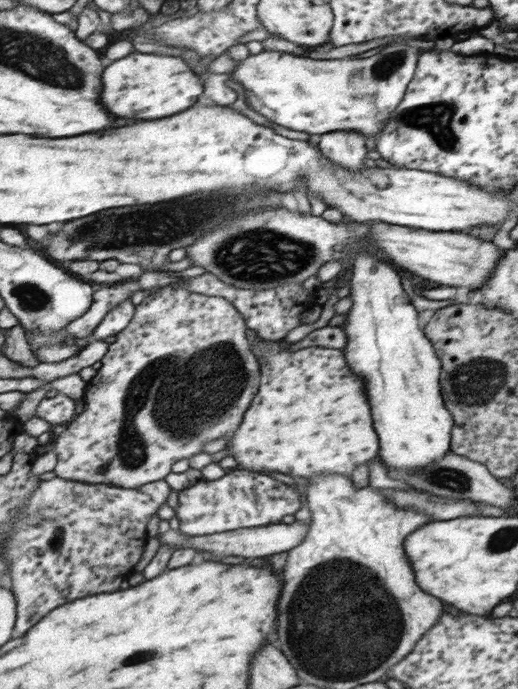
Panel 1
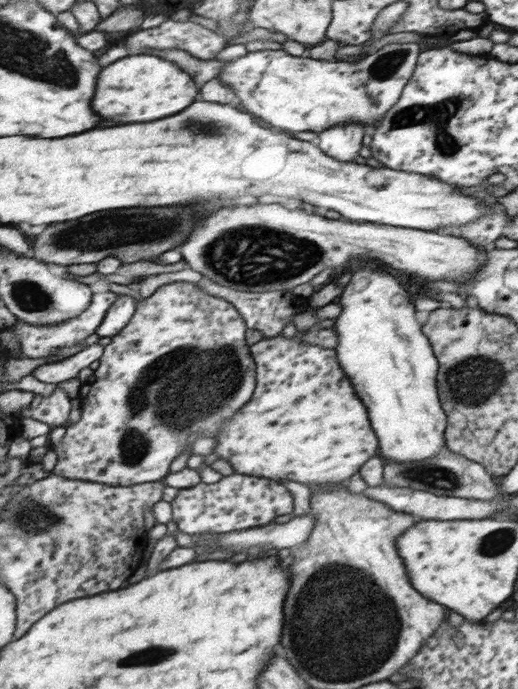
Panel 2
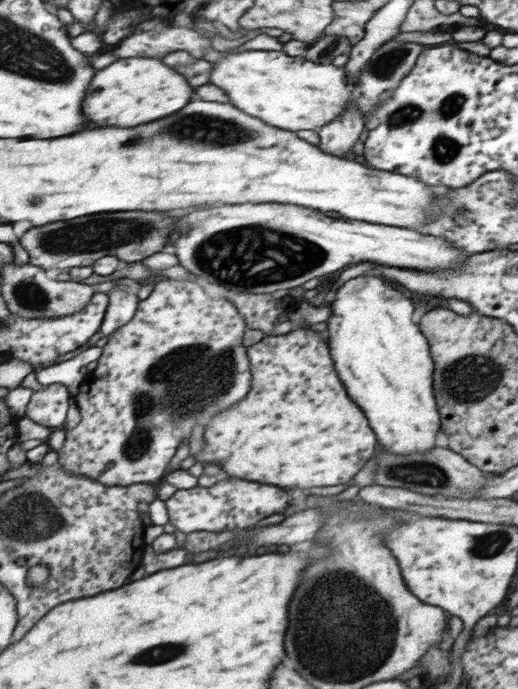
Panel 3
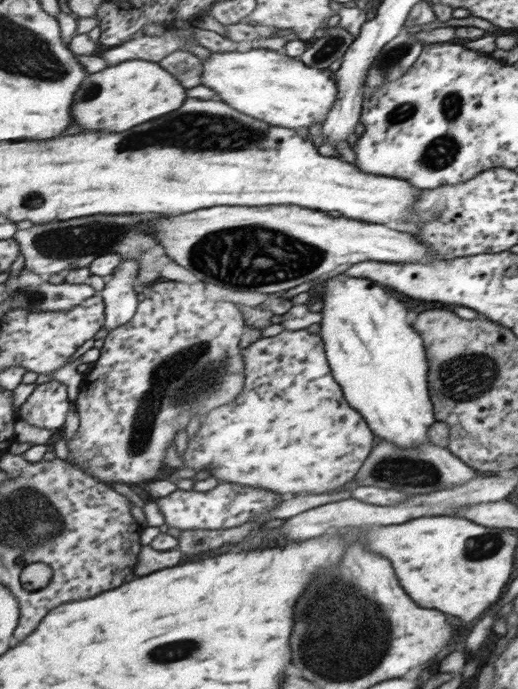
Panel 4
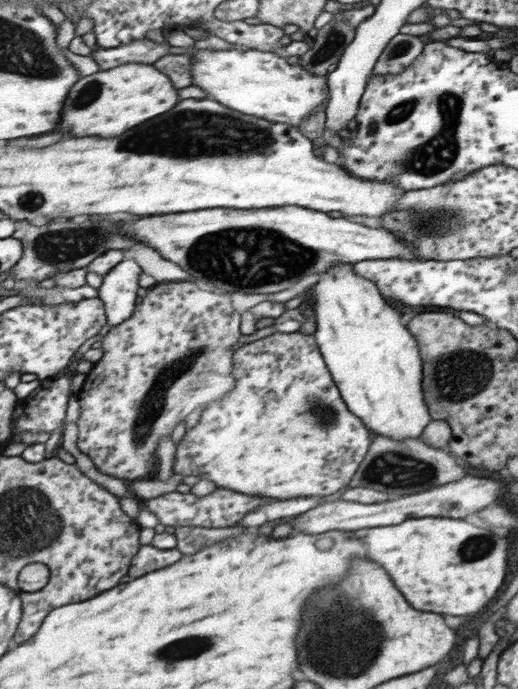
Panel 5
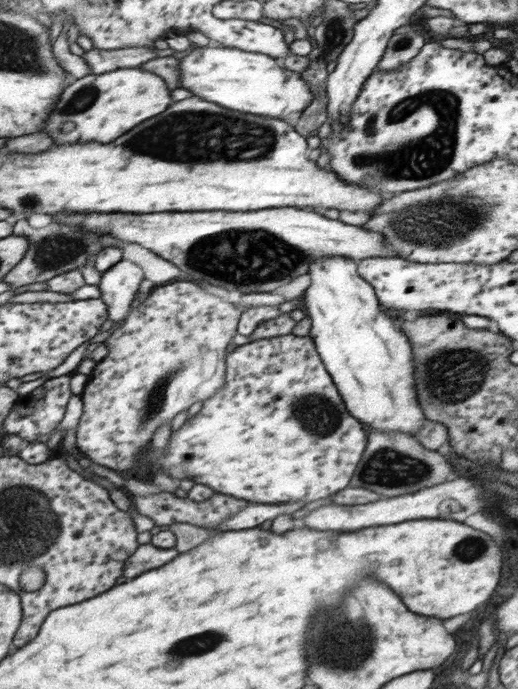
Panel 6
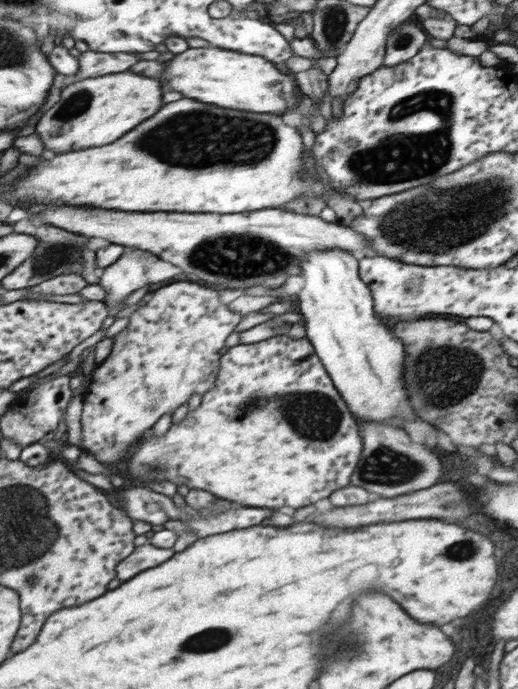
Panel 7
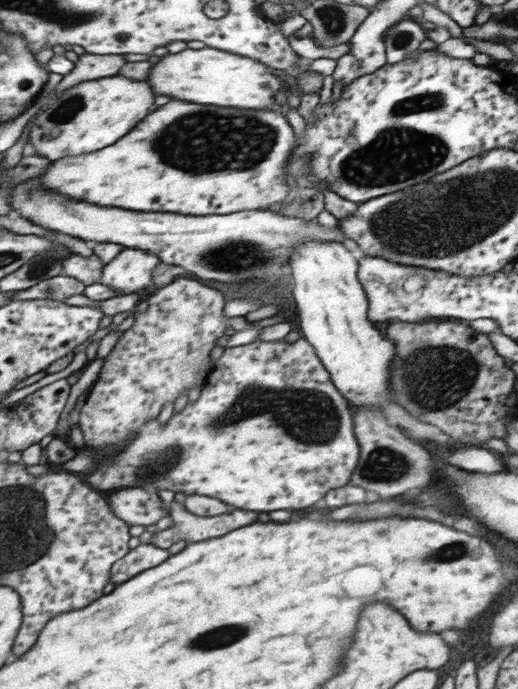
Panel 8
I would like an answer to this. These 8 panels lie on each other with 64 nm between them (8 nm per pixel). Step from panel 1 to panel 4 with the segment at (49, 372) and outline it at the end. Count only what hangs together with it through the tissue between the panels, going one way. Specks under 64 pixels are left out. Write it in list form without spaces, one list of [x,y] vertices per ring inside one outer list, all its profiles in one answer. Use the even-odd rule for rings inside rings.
[[[93,347],[79,359],[73,360],[70,364],[64,366],[64,368],[50,374],[40,374],[36,382],[41,385],[52,382],[53,380],[61,380],[69,386],[70,399],[76,400],[81,394],[81,388],[86,379],[85,373],[78,372],[80,364],[89,364],[90,362],[98,363],[102,353],[101,348]]]

